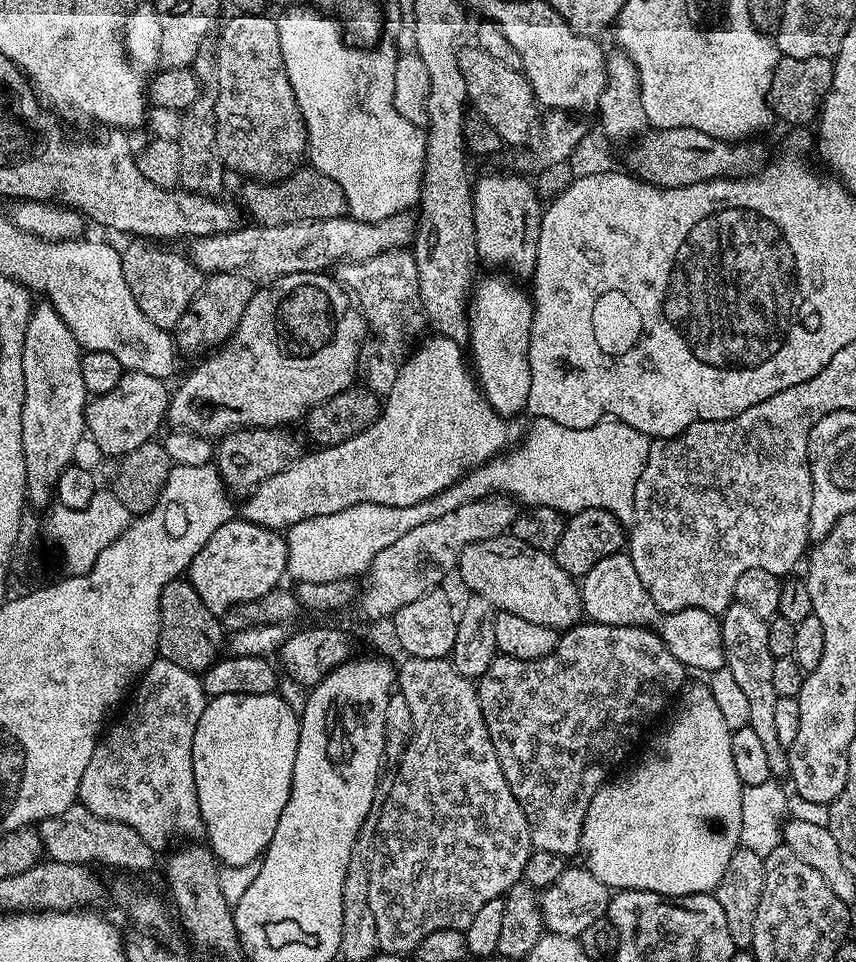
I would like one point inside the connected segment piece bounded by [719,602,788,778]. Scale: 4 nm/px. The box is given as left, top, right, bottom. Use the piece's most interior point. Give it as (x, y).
(747, 655)

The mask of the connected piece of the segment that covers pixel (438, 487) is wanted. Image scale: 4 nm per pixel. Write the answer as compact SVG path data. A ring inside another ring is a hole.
M439 334L429 337L401 364L394 386L390 386L383 397L380 417L370 427L333 448L317 447L312 450L316 452L305 451L300 459L286 466L284 472L274 474L274 478L253 488L243 501L243 519L263 528L287 530L306 518L338 514L338 510L359 504L414 506L446 490L469 470L475 470L495 456L507 453L510 446L521 439L522 428L516 422L499 416L490 407L460 344L445 340Z

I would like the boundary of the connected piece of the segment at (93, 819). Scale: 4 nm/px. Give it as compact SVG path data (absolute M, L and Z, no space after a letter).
M79 802L71 804L62 814L41 820L38 825L40 847L50 860L85 866L105 864L108 868L125 868L128 872L148 872L156 864L157 849L143 840L138 830L130 830L122 822L98 818Z

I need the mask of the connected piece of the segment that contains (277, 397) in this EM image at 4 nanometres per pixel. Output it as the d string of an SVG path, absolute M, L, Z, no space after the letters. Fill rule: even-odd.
M303 272L302 274L290 274L289 276L278 276L271 281L269 288L263 286L257 287L256 293L250 298L250 306L246 306L246 314L242 314L242 322L238 322L235 333L230 341L229 346L219 349L209 360L204 360L177 388L171 393L168 401L167 423L176 430L188 430L193 427L192 424L192 407L195 404L205 404L206 407L212 408L212 416L216 419L216 424L221 429L221 433L227 434L237 428L279 428L281 426L292 426L292 423L303 421L309 410L334 398L334 394L347 392L353 387L352 384L352 367L357 367L358 352L356 356L356 344L352 341L352 336L348 333L348 328L340 324L344 320L344 315L348 312L350 305L350 296L342 287L339 280L324 272Z

